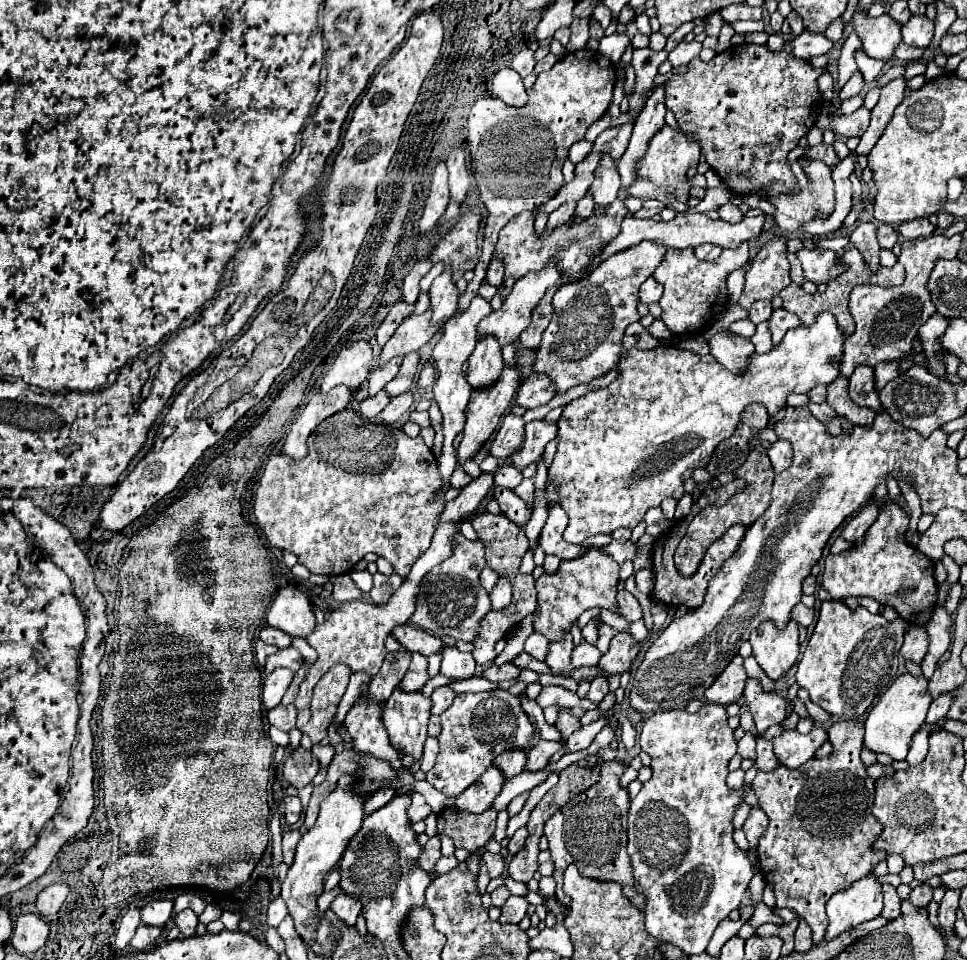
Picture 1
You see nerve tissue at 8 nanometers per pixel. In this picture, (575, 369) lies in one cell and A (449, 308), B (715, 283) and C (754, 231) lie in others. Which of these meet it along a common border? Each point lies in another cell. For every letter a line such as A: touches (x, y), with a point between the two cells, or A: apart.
A: apart
B: touches (660, 262)
C: touches (627, 249)

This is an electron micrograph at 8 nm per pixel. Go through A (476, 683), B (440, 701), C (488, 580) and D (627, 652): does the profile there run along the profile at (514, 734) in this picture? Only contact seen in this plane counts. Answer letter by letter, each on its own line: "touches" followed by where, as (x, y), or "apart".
A: touches (479, 692)
B: touches (449, 705)
C: apart
D: apart

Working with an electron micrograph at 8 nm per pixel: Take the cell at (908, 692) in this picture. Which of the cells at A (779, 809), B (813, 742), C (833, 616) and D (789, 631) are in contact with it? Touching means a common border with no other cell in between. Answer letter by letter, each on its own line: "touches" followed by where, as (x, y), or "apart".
A: touches (863, 735)
B: apart
C: touches (885, 689)
D: apart

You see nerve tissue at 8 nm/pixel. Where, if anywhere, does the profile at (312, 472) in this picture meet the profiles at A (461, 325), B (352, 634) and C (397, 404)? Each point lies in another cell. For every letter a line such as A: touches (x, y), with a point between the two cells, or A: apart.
A: touches (442, 481)
B: touches (424, 552)
C: touches (383, 422)

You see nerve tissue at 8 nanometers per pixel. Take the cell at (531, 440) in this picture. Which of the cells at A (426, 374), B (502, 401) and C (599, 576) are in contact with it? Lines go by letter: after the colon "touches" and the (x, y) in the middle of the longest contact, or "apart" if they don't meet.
A: apart
B: apart
C: apart

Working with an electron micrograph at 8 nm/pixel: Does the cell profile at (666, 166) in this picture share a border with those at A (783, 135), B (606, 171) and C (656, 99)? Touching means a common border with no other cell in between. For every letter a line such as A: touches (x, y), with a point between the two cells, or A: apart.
A: touches (694, 137)
B: apart
C: touches (644, 152)

